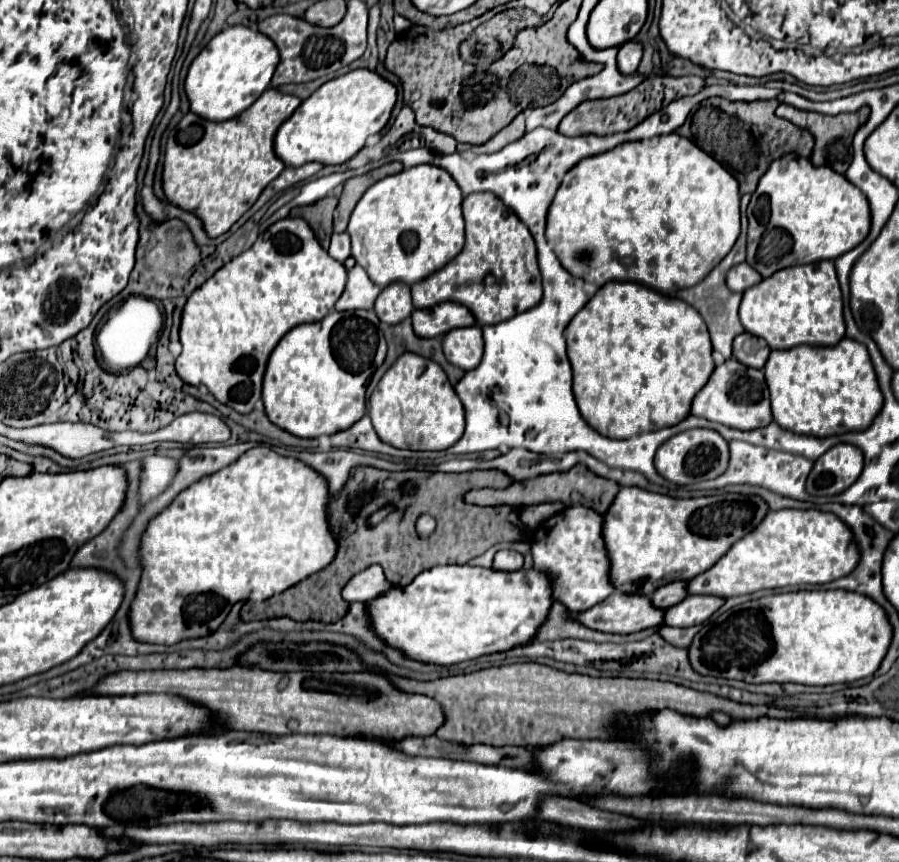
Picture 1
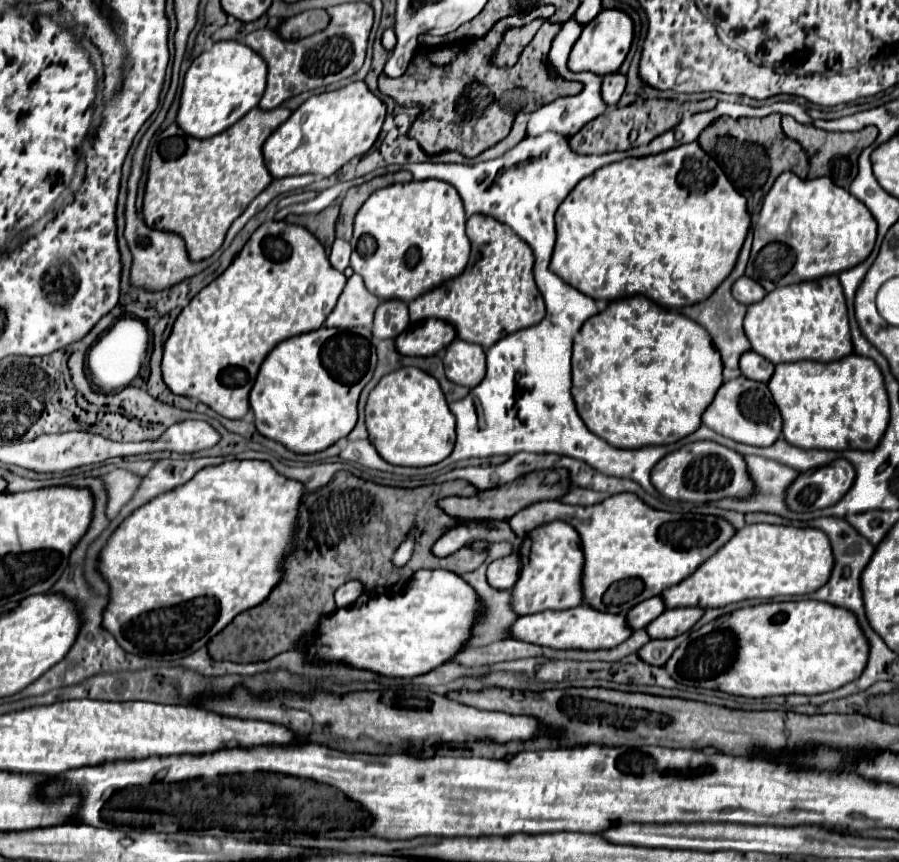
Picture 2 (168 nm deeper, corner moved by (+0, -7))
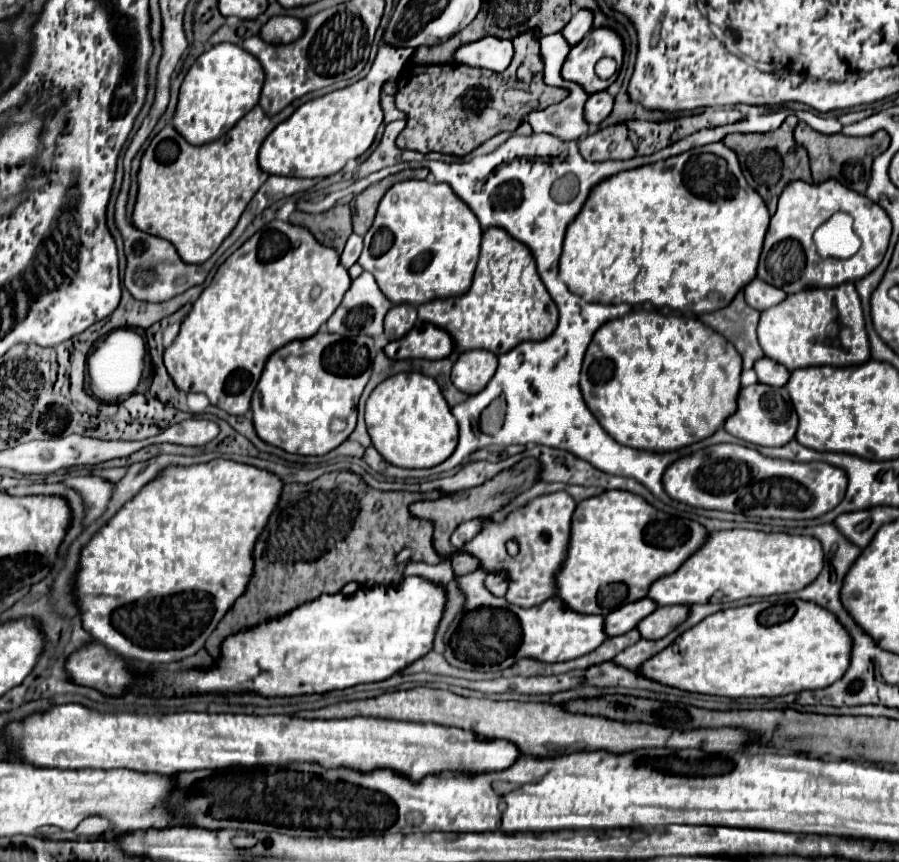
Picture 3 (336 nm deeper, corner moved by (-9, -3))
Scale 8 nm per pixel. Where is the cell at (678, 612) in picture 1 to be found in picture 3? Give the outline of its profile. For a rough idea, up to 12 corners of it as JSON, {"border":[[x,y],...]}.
{"border":[[662,606],[638,630],[660,640],[690,616],[690,606]]}

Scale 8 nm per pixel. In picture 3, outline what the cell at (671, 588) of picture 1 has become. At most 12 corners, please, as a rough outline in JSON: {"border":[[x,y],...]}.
{"border":[[650,598],[630,602],[606,616],[606,632],[620,636],[658,608]]}

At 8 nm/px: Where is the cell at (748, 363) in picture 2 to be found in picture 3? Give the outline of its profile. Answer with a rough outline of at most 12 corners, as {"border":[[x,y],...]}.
{"border":[[766,356],[754,364],[758,382],[784,386],[790,378],[786,366]]}

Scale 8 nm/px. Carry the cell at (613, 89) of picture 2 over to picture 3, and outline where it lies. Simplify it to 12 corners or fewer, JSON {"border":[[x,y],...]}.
{"border":[[608,90],[596,92],[586,102],[586,118],[600,124],[614,106]]}

